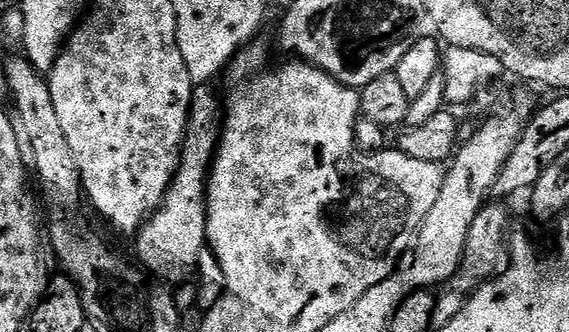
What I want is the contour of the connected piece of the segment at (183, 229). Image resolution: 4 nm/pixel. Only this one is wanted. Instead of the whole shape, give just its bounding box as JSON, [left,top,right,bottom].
[134,83,224,286]

